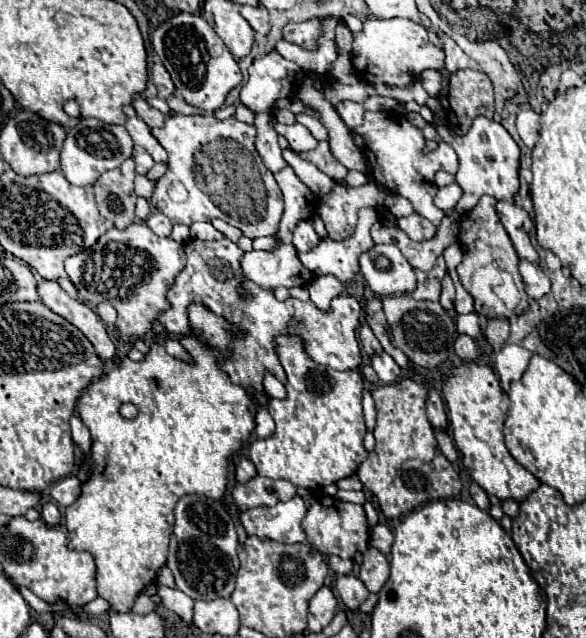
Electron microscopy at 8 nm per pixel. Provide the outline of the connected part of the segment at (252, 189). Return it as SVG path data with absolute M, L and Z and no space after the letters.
M169 113L165 125L151 131L153 137L169 153L167 173L157 181L151 203L171 219L171 223L191 225L201 219L223 219L243 231L243 235L255 239L261 235L275 235L277 225L283 215L283 195L273 177L273 173L263 165L255 149L255 125L243 123L235 117L225 121L215 119L213 115L179 115Z

